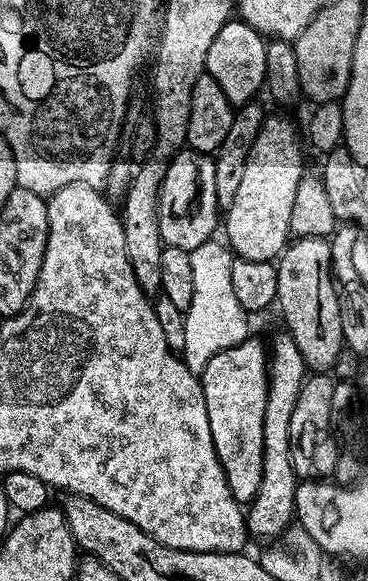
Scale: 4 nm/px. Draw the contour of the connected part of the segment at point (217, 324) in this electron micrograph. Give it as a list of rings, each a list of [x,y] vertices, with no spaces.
[[[211,238],[196,250],[189,252],[192,258],[192,306],[188,306],[184,326],[184,350],[180,354],[186,365],[196,374],[220,354],[251,335],[248,313],[242,309],[232,291],[232,262],[235,255],[221,239]]]

